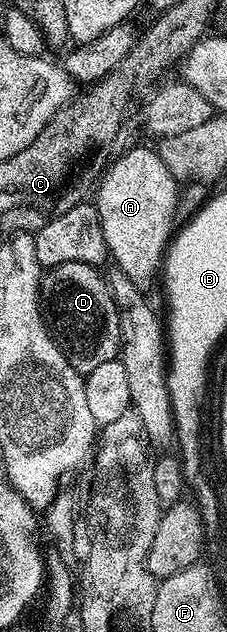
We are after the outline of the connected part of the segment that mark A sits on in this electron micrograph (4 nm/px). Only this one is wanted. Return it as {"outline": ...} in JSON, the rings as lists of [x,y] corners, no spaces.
{"outline":[[[139,146],[136,150],[127,150],[107,171],[99,182],[99,223],[105,232],[105,244],[109,251],[110,261],[116,262],[118,273],[129,276],[133,284],[140,288],[147,285],[155,278],[155,273],[160,273],[165,262],[165,251],[173,238],[175,226],[175,209],[179,206],[179,190],[169,169],[158,158],[156,151]]]}

